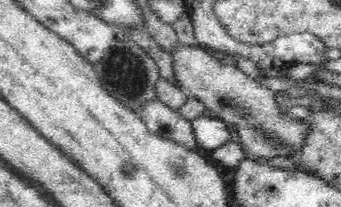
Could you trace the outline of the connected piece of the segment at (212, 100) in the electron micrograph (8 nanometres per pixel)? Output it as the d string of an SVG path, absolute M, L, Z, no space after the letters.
M182 44L173 55L174 71L180 87L189 96L198 98L210 109L212 116L224 120L242 139L246 154L254 158L284 157L300 149L306 139L306 126L292 117L282 118L274 100L274 91L260 86L238 66L220 65L218 55L195 45Z

